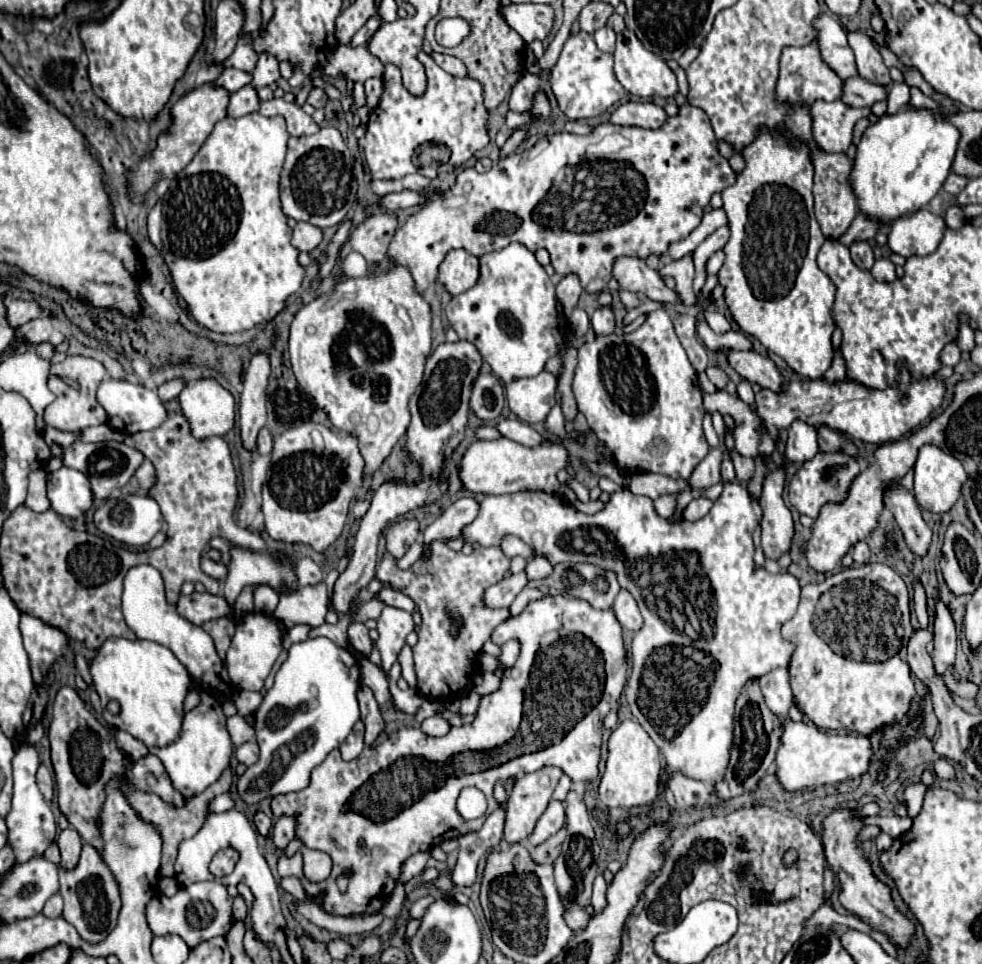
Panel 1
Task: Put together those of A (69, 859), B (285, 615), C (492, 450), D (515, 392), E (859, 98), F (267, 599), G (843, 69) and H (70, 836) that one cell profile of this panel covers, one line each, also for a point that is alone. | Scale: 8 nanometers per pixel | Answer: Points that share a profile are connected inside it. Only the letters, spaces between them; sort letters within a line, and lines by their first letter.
A H
B
C
D
E
F
G

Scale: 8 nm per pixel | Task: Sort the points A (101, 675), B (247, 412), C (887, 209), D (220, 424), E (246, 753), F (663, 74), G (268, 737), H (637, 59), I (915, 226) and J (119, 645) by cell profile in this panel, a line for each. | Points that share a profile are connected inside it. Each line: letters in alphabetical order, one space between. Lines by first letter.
A J
B
C
D
E
F H
G
I

